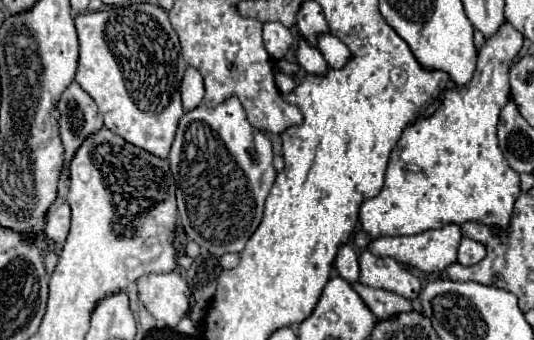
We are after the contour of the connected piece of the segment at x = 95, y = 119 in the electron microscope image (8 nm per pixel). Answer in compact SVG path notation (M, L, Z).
M76 84L68 86L58 102L60 110L60 138L64 146L64 166L60 180L70 180L70 162L76 156L82 142L96 130L104 128L102 116L98 114L96 102Z

